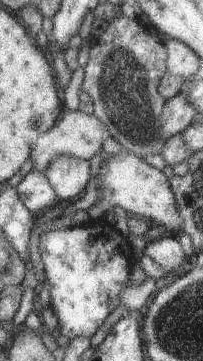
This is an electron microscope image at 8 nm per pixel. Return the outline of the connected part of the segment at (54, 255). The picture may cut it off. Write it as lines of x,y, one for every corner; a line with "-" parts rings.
103,217
97,220
74,225
66,229
55,229
39,235
39,254
43,271
49,285
50,309
58,320
58,333
69,340
74,337
91,337
103,323
111,309
118,306
117,295
125,283
126,266
133,259
133,249
129,241
105,222

